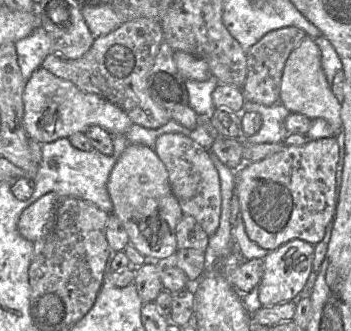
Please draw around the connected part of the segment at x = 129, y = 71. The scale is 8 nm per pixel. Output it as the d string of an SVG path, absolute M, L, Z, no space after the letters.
M136 18L123 23L108 35L96 38L82 57L70 60L57 53L50 53L41 66L55 76L71 81L80 90L96 94L117 105L134 124L157 129L172 119L170 111L151 98L147 85L148 74L163 41L159 19Z

